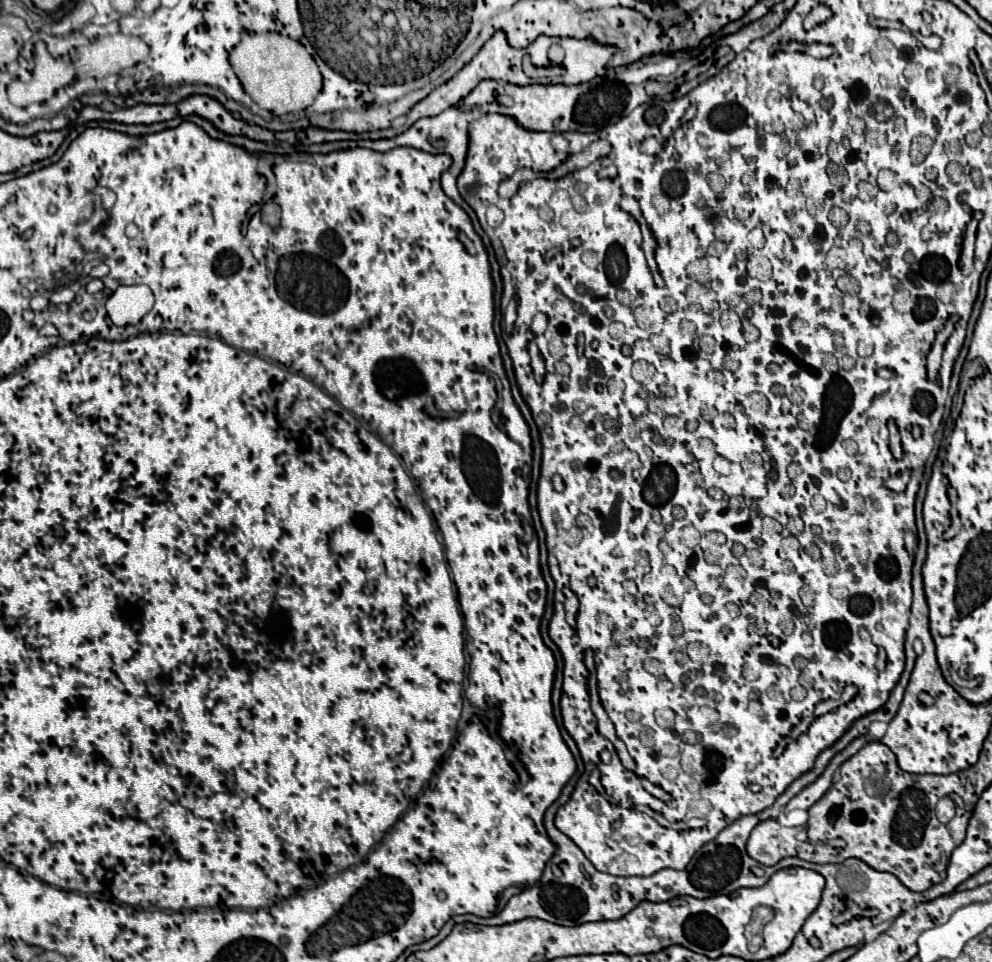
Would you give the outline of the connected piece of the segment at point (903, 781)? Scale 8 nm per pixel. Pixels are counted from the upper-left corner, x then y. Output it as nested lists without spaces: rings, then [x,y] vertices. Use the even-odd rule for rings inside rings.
[[[871,741],[841,765],[841,779],[809,807],[807,843],[783,845],[783,829],[791,827],[765,819],[751,831],[747,853],[763,865],[775,865],[787,855],[811,863],[841,863],[847,857],[859,857],[873,869],[893,873],[911,891],[927,891],[947,875],[951,829],[967,829],[967,825],[963,825],[963,813],[957,813],[947,825],[939,823],[935,805],[941,797],[927,797],[927,789],[915,789],[915,785],[907,789],[907,781],[911,781],[911,773],[899,769],[895,753],[881,741]],[[837,839],[845,845],[837,847]]]

